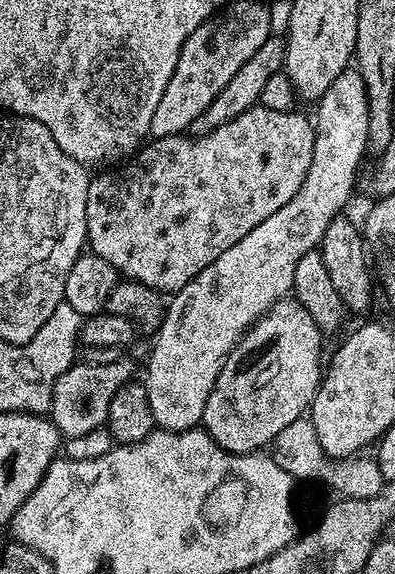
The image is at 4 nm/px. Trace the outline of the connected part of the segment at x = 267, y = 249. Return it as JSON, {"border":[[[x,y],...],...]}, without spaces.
{"border":[[[356,68],[345,69],[343,75],[339,75],[339,79],[335,79],[335,83],[331,83],[331,87],[327,87],[325,94],[316,102],[315,108],[317,108],[317,121],[315,117],[313,150],[311,151],[309,170],[303,179],[303,187],[299,187],[297,194],[287,203],[283,203],[283,207],[279,207],[279,211],[275,211],[275,215],[267,215],[267,219],[263,219],[263,223],[259,223],[259,227],[255,227],[255,231],[247,231],[247,235],[243,235],[243,239],[239,239],[239,243],[235,243],[235,247],[227,247],[227,251],[223,251],[223,255],[219,255],[219,259],[215,259],[215,263],[211,263],[211,267],[203,267],[203,271],[199,271],[199,275],[195,275],[195,279],[191,279],[191,283],[187,283],[182,289],[178,289],[176,293],[172,294],[165,311],[165,317],[161,321],[161,326],[157,328],[156,334],[152,338],[152,341],[154,341],[153,350],[149,353],[149,370],[146,371],[145,378],[143,378],[145,390],[151,399],[151,415],[153,416],[154,426],[178,433],[184,429],[198,428],[201,425],[201,416],[207,407],[207,399],[215,387],[215,379],[223,367],[226,355],[240,343],[241,338],[244,337],[249,328],[258,319],[265,316],[265,313],[276,301],[290,296],[293,288],[293,272],[299,263],[299,259],[303,259],[303,255],[307,255],[311,250],[320,246],[327,227],[334,218],[342,214],[344,209],[341,208],[348,203],[349,196],[353,193],[353,183],[357,179],[357,168],[360,167],[365,153],[367,154],[367,144],[369,142],[369,136],[367,135],[367,91],[365,90],[361,74],[357,72]]]}

